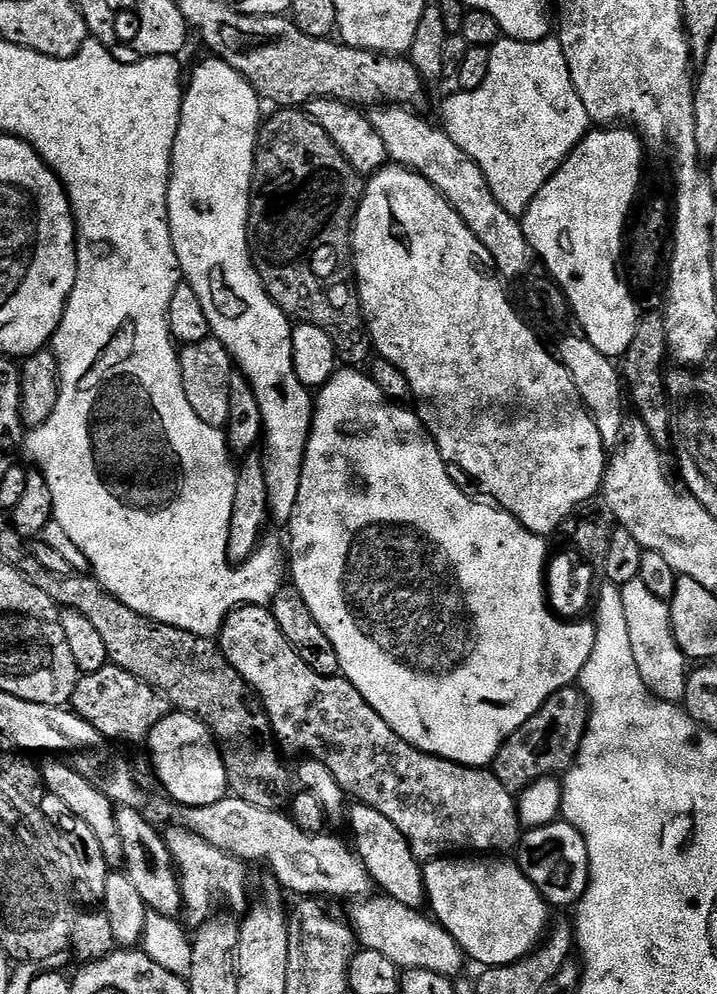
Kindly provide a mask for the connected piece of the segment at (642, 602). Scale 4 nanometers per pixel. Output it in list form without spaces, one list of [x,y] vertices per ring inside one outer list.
[[[640,579],[620,585],[620,593],[630,634],[630,647],[634,650],[634,662],[638,662],[638,674],[642,674],[642,682],[646,682],[648,689],[658,699],[680,704],[686,694],[690,661],[674,638],[669,601],[658,598]]]

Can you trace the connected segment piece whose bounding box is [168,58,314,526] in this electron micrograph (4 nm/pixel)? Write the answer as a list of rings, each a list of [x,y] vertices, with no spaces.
[[[207,58],[189,75],[184,89],[184,101],[182,102],[182,114],[178,134],[172,151],[172,177],[168,179],[168,225],[170,226],[170,238],[174,242],[174,254],[178,254],[181,277],[191,286],[194,294],[198,294],[198,302],[202,302],[202,310],[206,310],[206,318],[212,327],[211,335],[226,346],[226,350],[232,356],[232,363],[238,369],[239,375],[245,376],[254,390],[254,398],[258,398],[258,406],[262,414],[264,430],[262,433],[262,455],[266,466],[266,486],[270,494],[268,510],[273,521],[277,520],[280,526],[287,525],[294,514],[294,506],[298,506],[298,486],[302,486],[302,466],[304,455],[308,445],[308,435],[312,429],[312,414],[314,411],[313,393],[302,382],[298,382],[298,374],[294,374],[294,354],[292,353],[292,329],[290,317],[272,299],[268,291],[264,289],[262,278],[258,270],[252,265],[252,250],[248,247],[248,204],[252,200],[252,178],[256,170],[256,138],[260,131],[262,115],[260,107],[262,101],[255,90],[226,62],[215,58]]]

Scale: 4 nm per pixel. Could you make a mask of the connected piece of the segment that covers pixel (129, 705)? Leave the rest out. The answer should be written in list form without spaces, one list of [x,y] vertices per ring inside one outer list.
[[[111,662],[102,670],[81,675],[70,707],[82,719],[90,722],[90,726],[94,726],[94,730],[98,730],[98,734],[102,734],[105,740],[125,740],[128,744],[147,741],[154,726],[158,726],[158,722],[162,722],[162,718],[170,712],[169,702],[160,691]]]

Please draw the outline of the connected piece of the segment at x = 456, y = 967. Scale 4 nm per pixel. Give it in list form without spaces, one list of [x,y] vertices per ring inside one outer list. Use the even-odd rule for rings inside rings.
[[[383,894],[361,898],[349,908],[352,909],[346,913],[346,919],[356,933],[359,947],[378,950],[378,954],[390,958],[390,962],[394,962],[401,970],[434,970],[434,974],[456,978],[466,965],[464,951],[458,946],[458,942],[454,942],[452,935],[441,924],[419,908],[402,906],[402,902]]]

